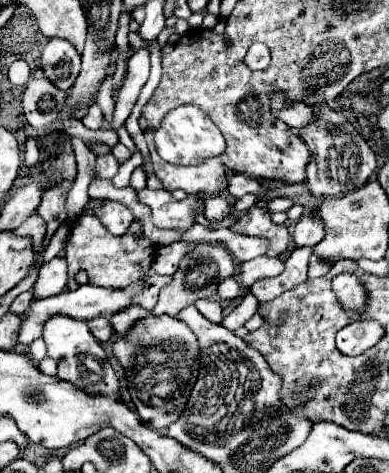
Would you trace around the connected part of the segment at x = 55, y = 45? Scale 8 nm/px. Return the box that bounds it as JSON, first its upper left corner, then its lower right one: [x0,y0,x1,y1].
[40,39,80,91]

